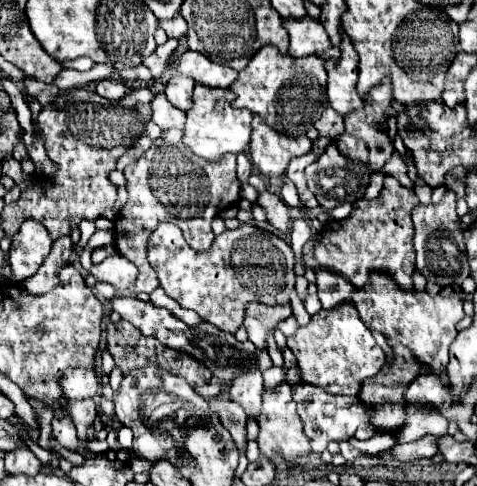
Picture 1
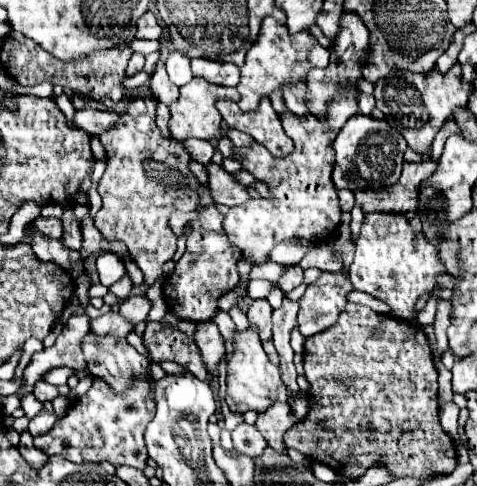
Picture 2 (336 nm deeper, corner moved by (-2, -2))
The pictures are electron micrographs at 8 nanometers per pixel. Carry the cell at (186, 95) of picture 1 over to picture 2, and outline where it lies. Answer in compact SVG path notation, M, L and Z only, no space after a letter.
M173 51L169 57L167 57L167 75L169 79L177 85L177 87L183 87L187 85L191 79L193 79L193 73L191 73L191 67L189 67L189 59L179 53L179 51Z

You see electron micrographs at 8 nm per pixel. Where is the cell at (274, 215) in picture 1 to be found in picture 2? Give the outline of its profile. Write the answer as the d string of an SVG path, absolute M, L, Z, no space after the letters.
M209 163L207 167L209 167L209 189L215 203L235 207L235 205L243 205L249 199L247 185L235 179L233 173L225 171L221 165L215 163Z

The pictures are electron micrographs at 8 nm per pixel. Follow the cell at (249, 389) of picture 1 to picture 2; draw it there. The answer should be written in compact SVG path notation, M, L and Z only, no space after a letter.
M259 299L259 301L253 301L249 311L247 311L247 319L249 319L249 325L255 325L257 331L259 331L259 337L261 341L269 341L271 339L271 305L267 299Z

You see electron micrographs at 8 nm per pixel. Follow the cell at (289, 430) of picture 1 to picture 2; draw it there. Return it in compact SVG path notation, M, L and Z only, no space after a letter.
M249 327L245 331L237 331L233 339L235 355L227 355L227 405L233 413L265 413L275 401L287 399L287 389L281 381L279 369L269 361L267 353L263 351L263 345L259 341L259 335L255 333L255 327Z

